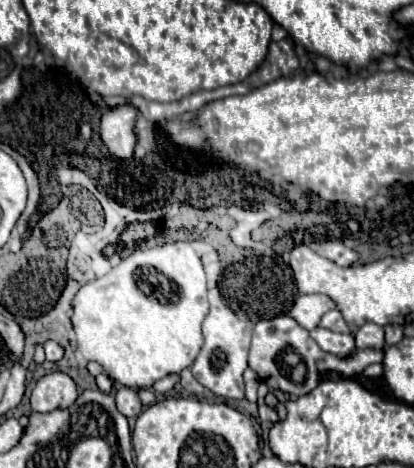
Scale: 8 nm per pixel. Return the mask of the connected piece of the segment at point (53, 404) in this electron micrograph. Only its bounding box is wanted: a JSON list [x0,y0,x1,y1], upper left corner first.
[30,372,78,412]

